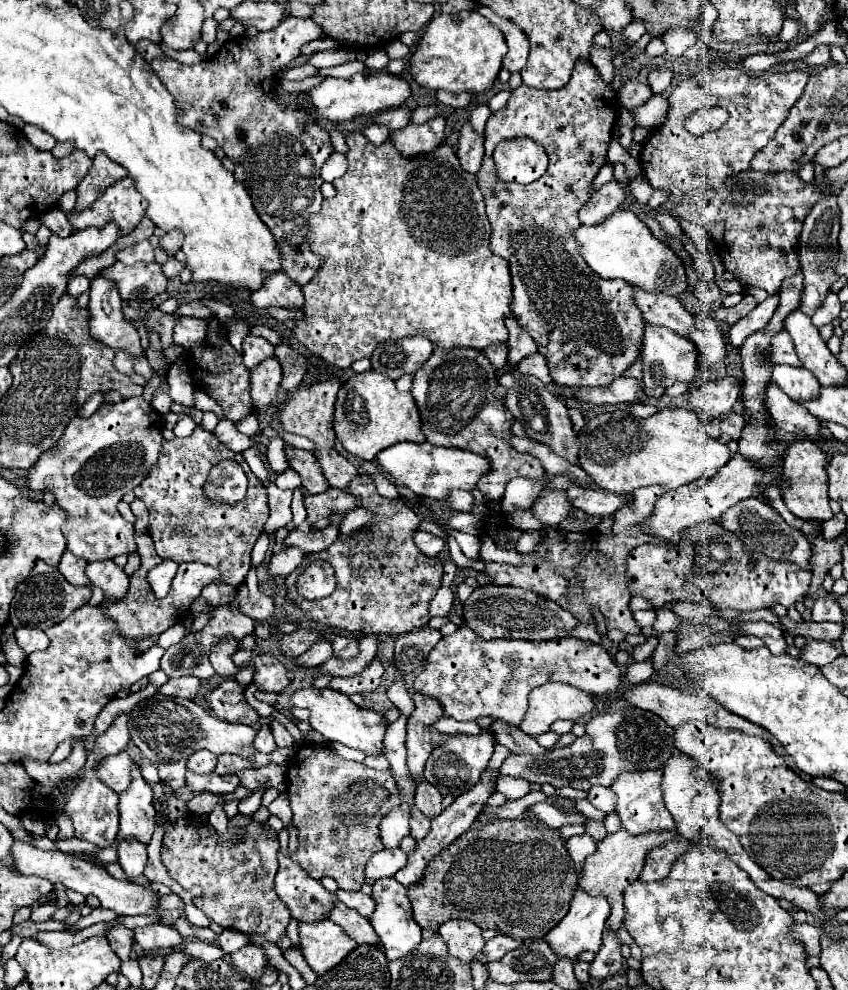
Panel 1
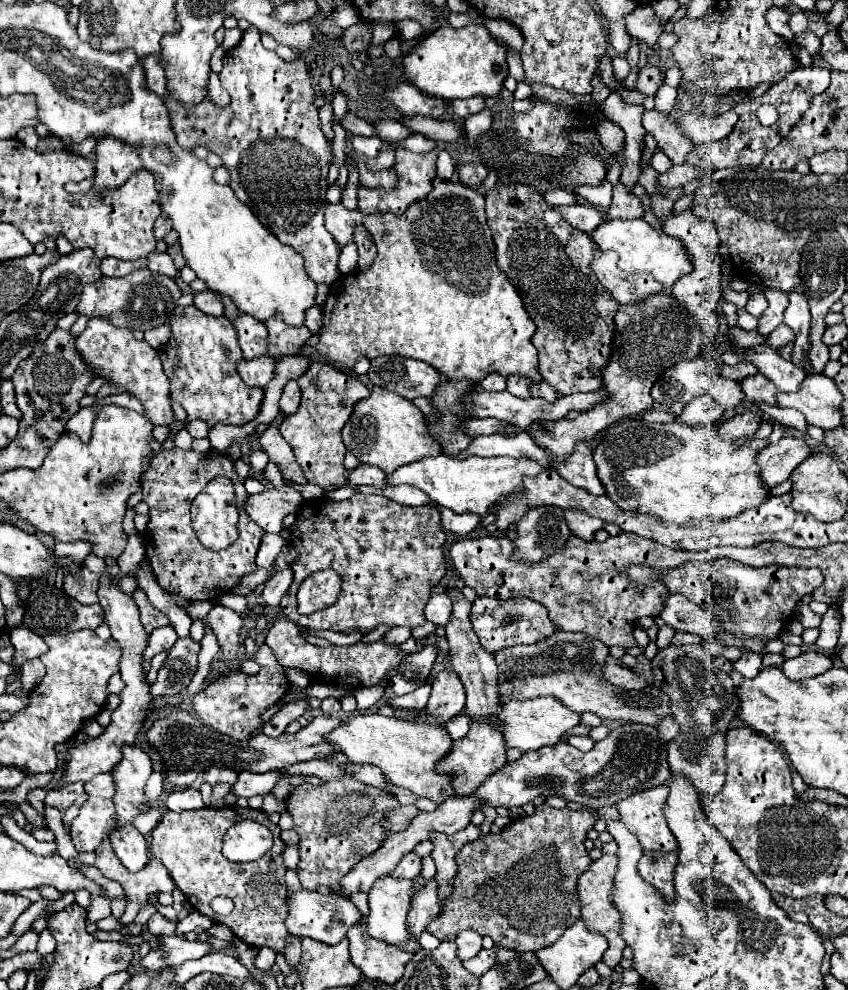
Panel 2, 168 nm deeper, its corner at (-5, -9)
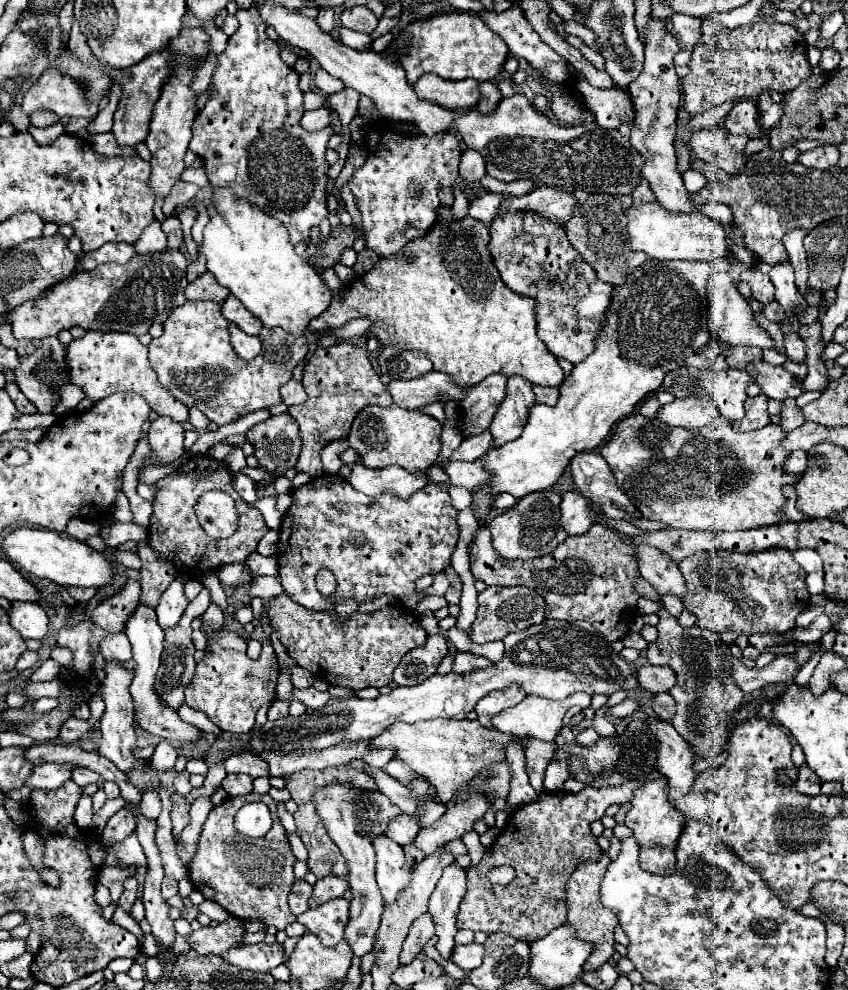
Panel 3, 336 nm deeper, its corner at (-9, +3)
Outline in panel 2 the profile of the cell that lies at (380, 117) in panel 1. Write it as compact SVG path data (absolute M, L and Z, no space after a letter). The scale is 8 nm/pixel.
M345 113L343 119L341 119L341 125L343 125L349 133L353 133L353 135L377 137L375 125L369 123L369 121L365 121L365 119L361 119L361 117L357 117L357 115L353 115L353 113Z

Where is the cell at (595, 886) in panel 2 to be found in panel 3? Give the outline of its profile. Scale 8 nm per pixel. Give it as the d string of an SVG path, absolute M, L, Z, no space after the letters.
M603 853L599 857L597 863L583 863L579 865L573 875L569 877L569 883L567 883L567 923L571 927L575 927L575 935L579 935L579 939L587 941L593 945L593 953L589 955L589 959L585 961L583 965L583 971L595 971L599 969L603 963L609 961L609 957L613 955L613 929L617 927L617 917L613 911L607 911L599 899L599 885L601 885L601 877L605 875L605 869L609 865L609 857Z

